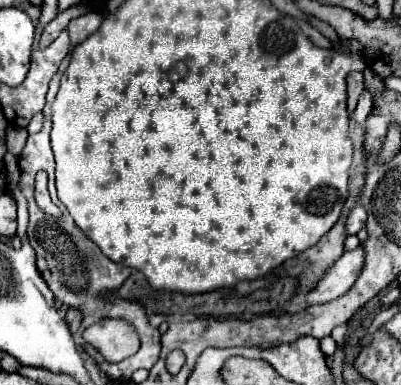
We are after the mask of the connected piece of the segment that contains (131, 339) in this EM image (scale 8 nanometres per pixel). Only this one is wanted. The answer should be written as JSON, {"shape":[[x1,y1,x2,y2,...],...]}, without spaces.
{"shape":[[100,320,82,334,84,342,94,346,108,363,118,363,134,355,140,347,136,330,126,320]]}

